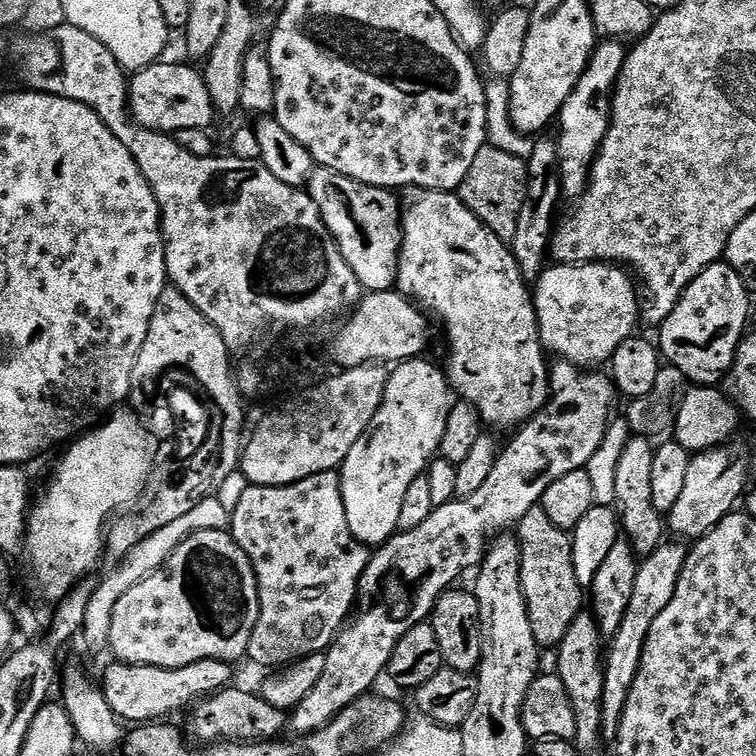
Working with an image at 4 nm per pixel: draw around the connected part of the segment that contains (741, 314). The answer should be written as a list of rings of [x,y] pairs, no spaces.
[[[717,262],[706,270],[702,270],[702,274],[698,274],[698,278],[694,278],[694,282],[686,286],[686,290],[680,296],[680,301],[676,303],[672,313],[659,325],[658,348],[663,359],[673,364],[684,375],[685,381],[693,385],[719,385],[727,377],[728,371],[732,369],[736,351],[740,349],[740,341],[744,339],[746,329],[749,327],[747,326],[748,296],[750,296],[750,289],[726,262]]]

